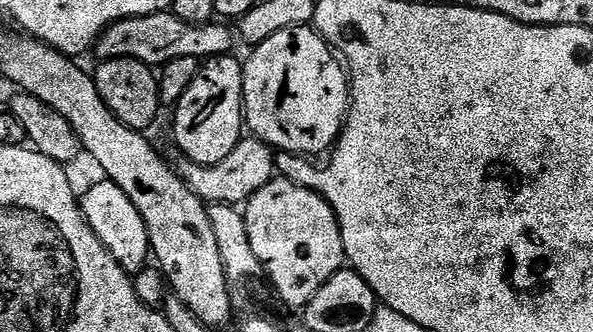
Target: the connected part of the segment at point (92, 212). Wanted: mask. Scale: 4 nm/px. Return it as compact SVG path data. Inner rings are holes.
M110 180L102 181L93 183L84 194L82 191L83 215L89 228L93 228L97 240L105 244L109 256L113 256L113 260L117 260L117 264L121 264L121 268L127 274L138 275L138 270L146 264L147 258L149 262L152 257L151 241L145 228L145 220L141 220L141 212L133 208L133 200L129 200L129 196L125 196L125 192L117 188L117 184L113 184Z

